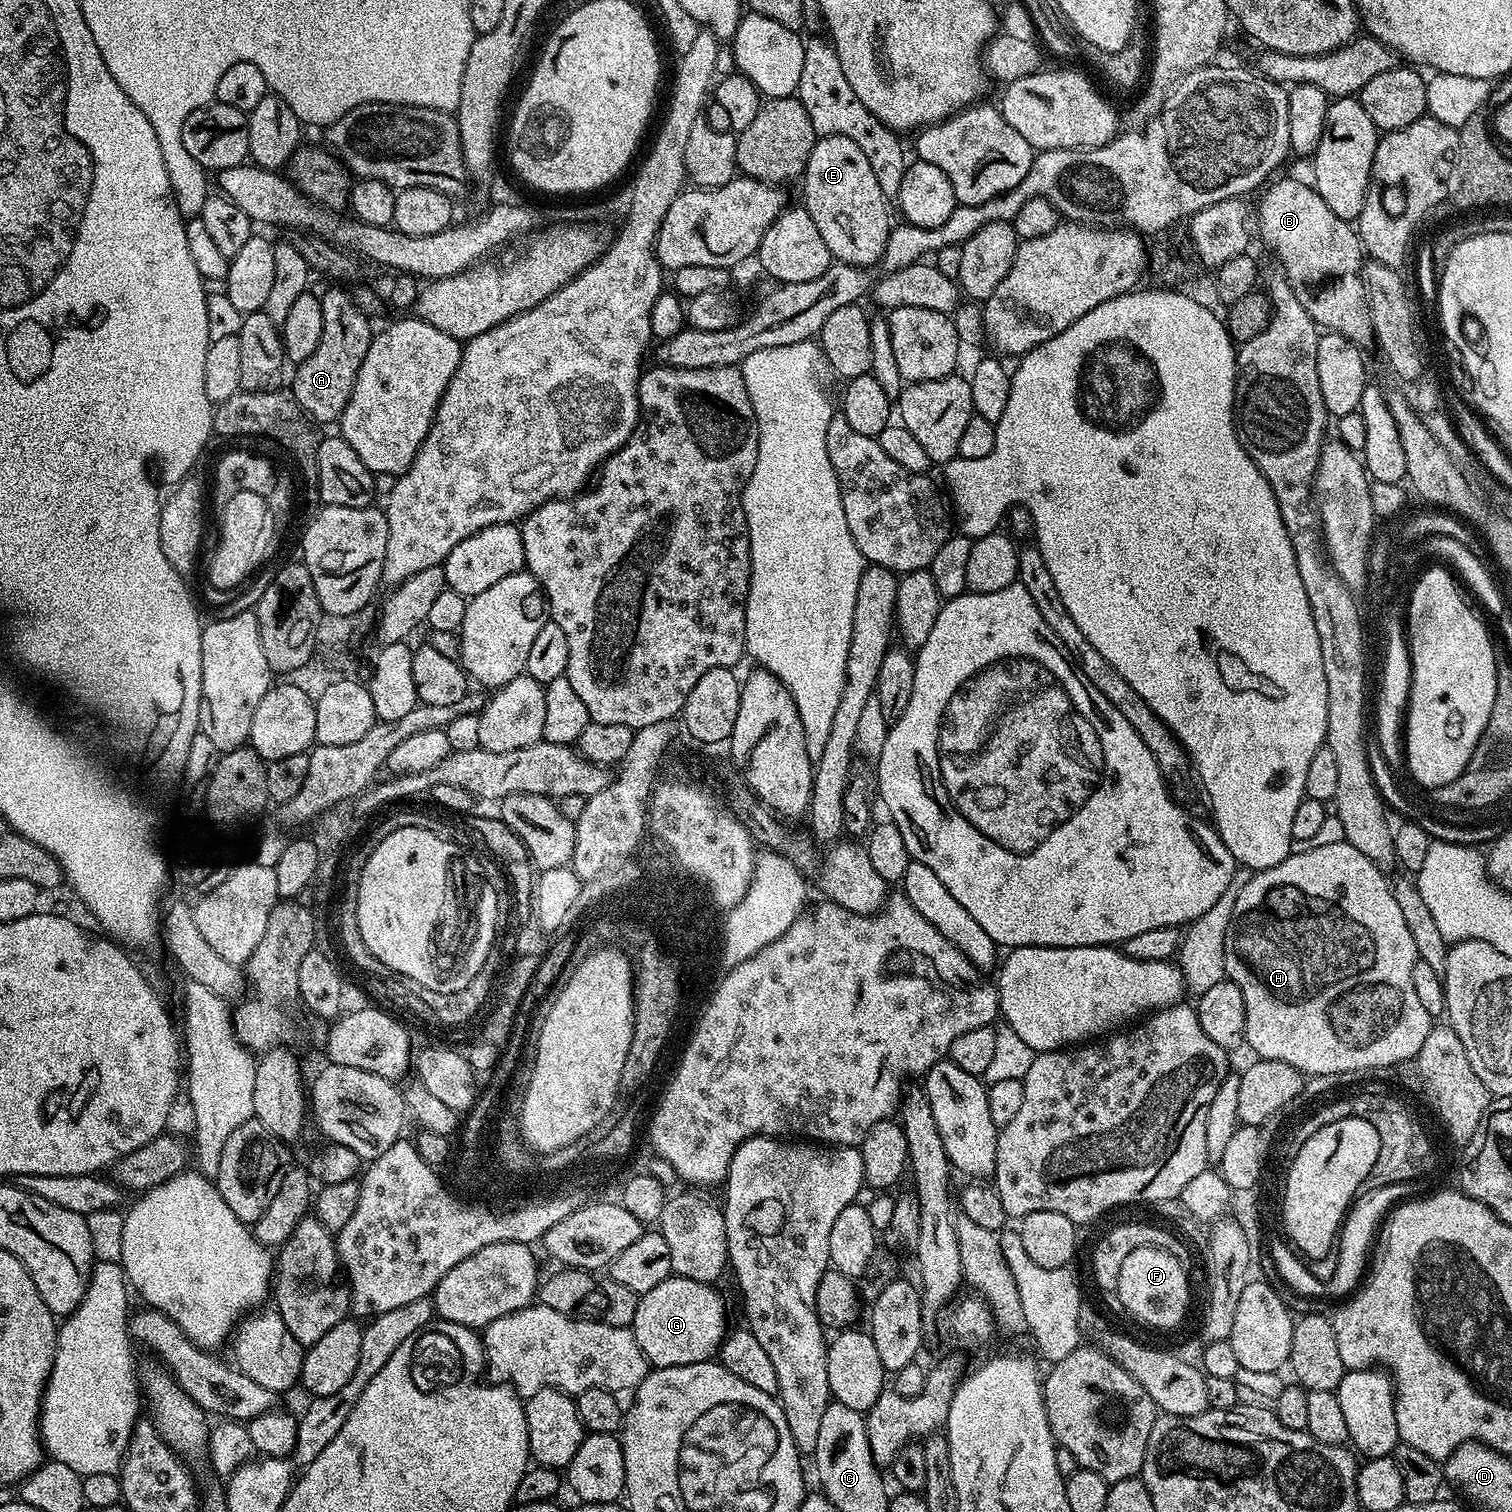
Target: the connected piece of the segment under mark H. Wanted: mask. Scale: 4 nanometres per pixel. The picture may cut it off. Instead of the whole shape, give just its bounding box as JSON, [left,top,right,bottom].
[1224,838,1434,1078]

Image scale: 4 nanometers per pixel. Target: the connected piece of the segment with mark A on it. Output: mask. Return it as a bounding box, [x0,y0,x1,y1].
[291,286,374,425]

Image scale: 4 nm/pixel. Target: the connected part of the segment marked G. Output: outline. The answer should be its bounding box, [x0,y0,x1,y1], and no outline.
[631,1274,730,1369]

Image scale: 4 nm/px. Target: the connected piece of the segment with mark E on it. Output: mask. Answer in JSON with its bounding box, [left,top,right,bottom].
[802,136,894,269]

